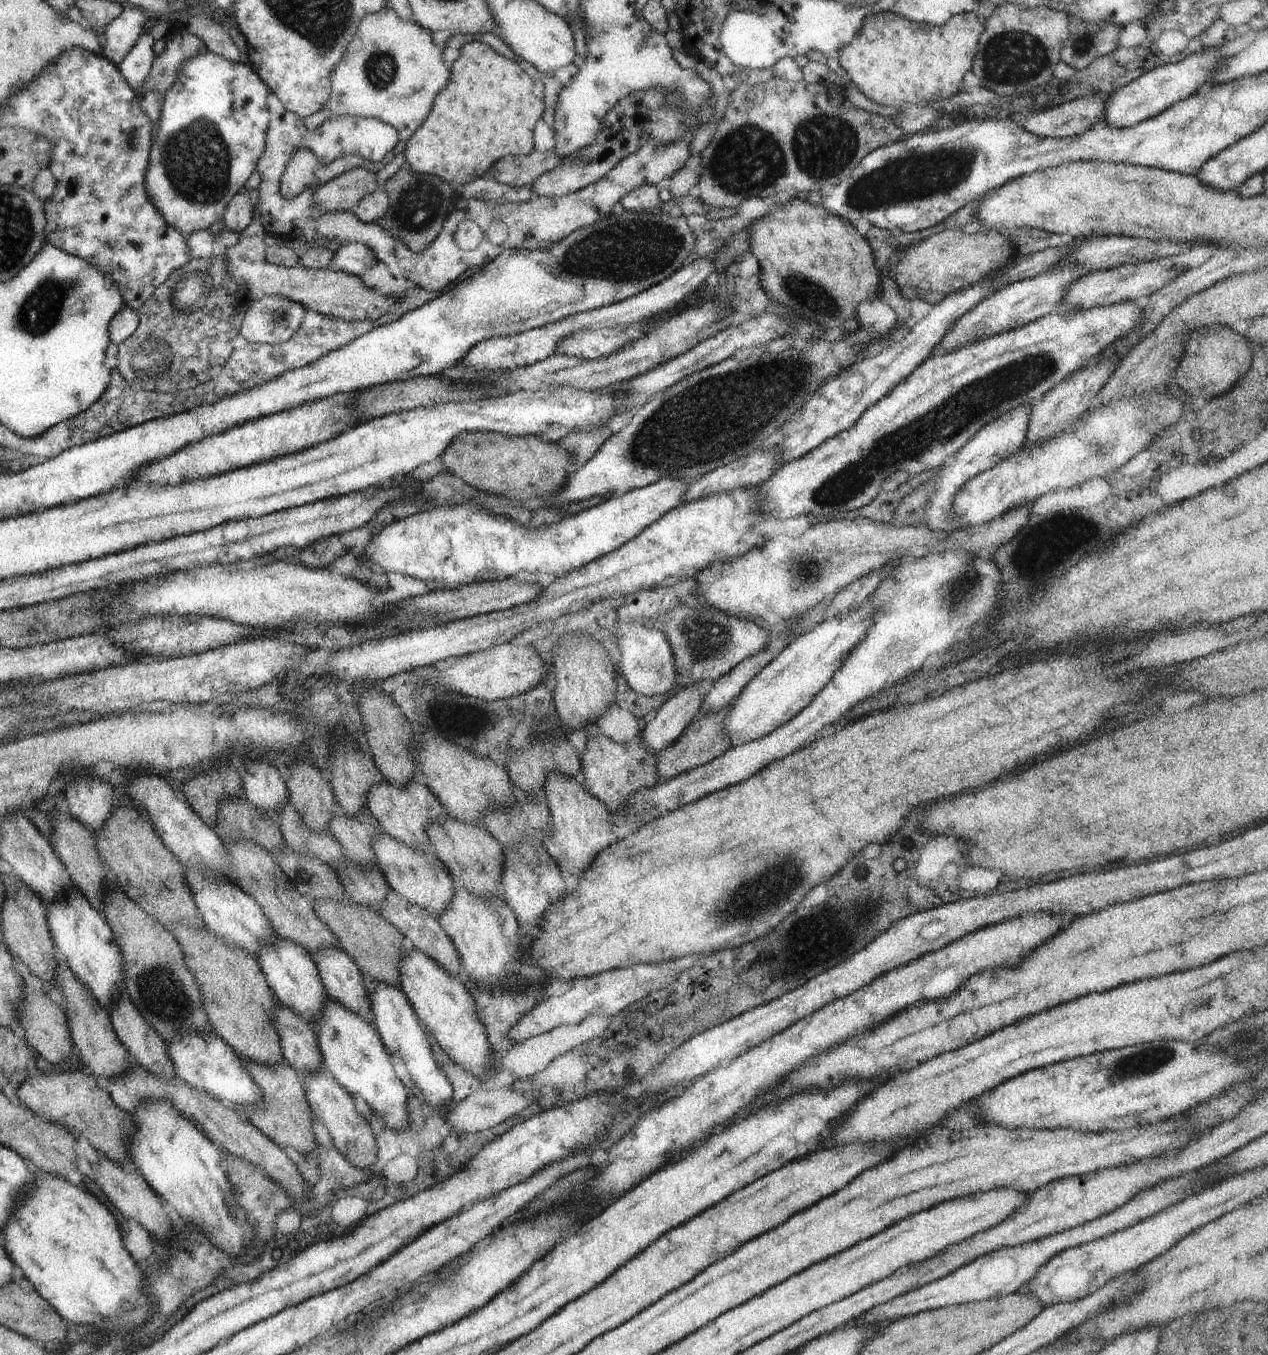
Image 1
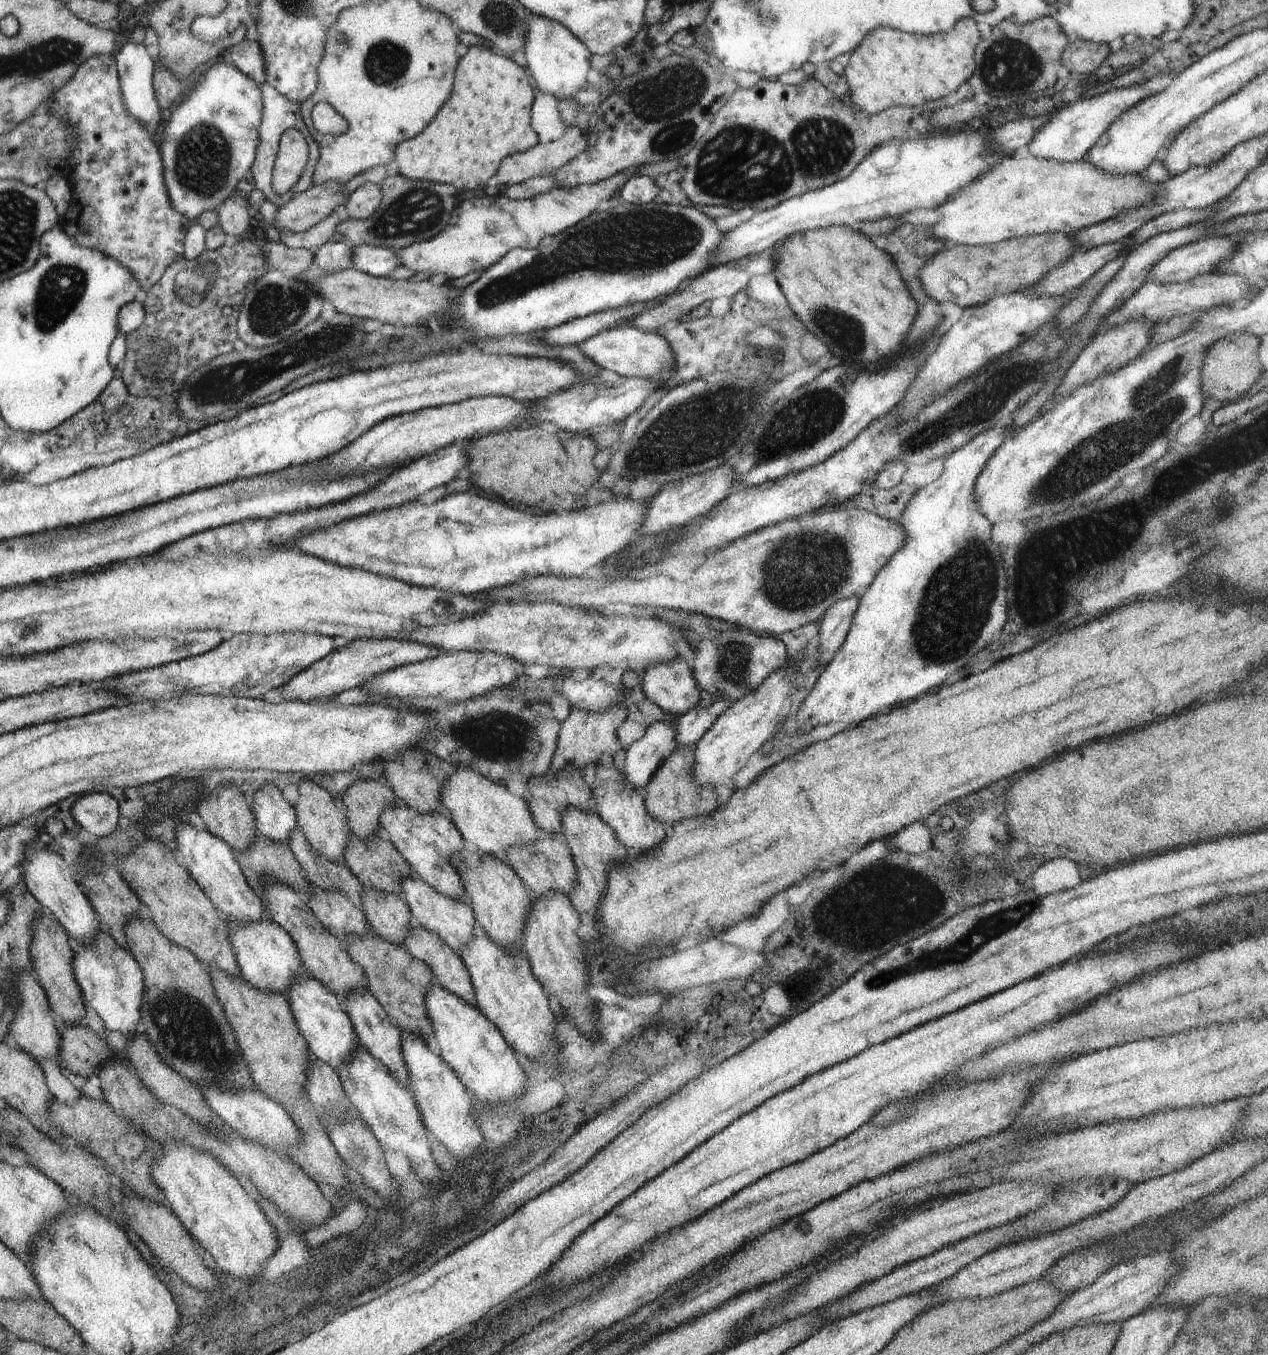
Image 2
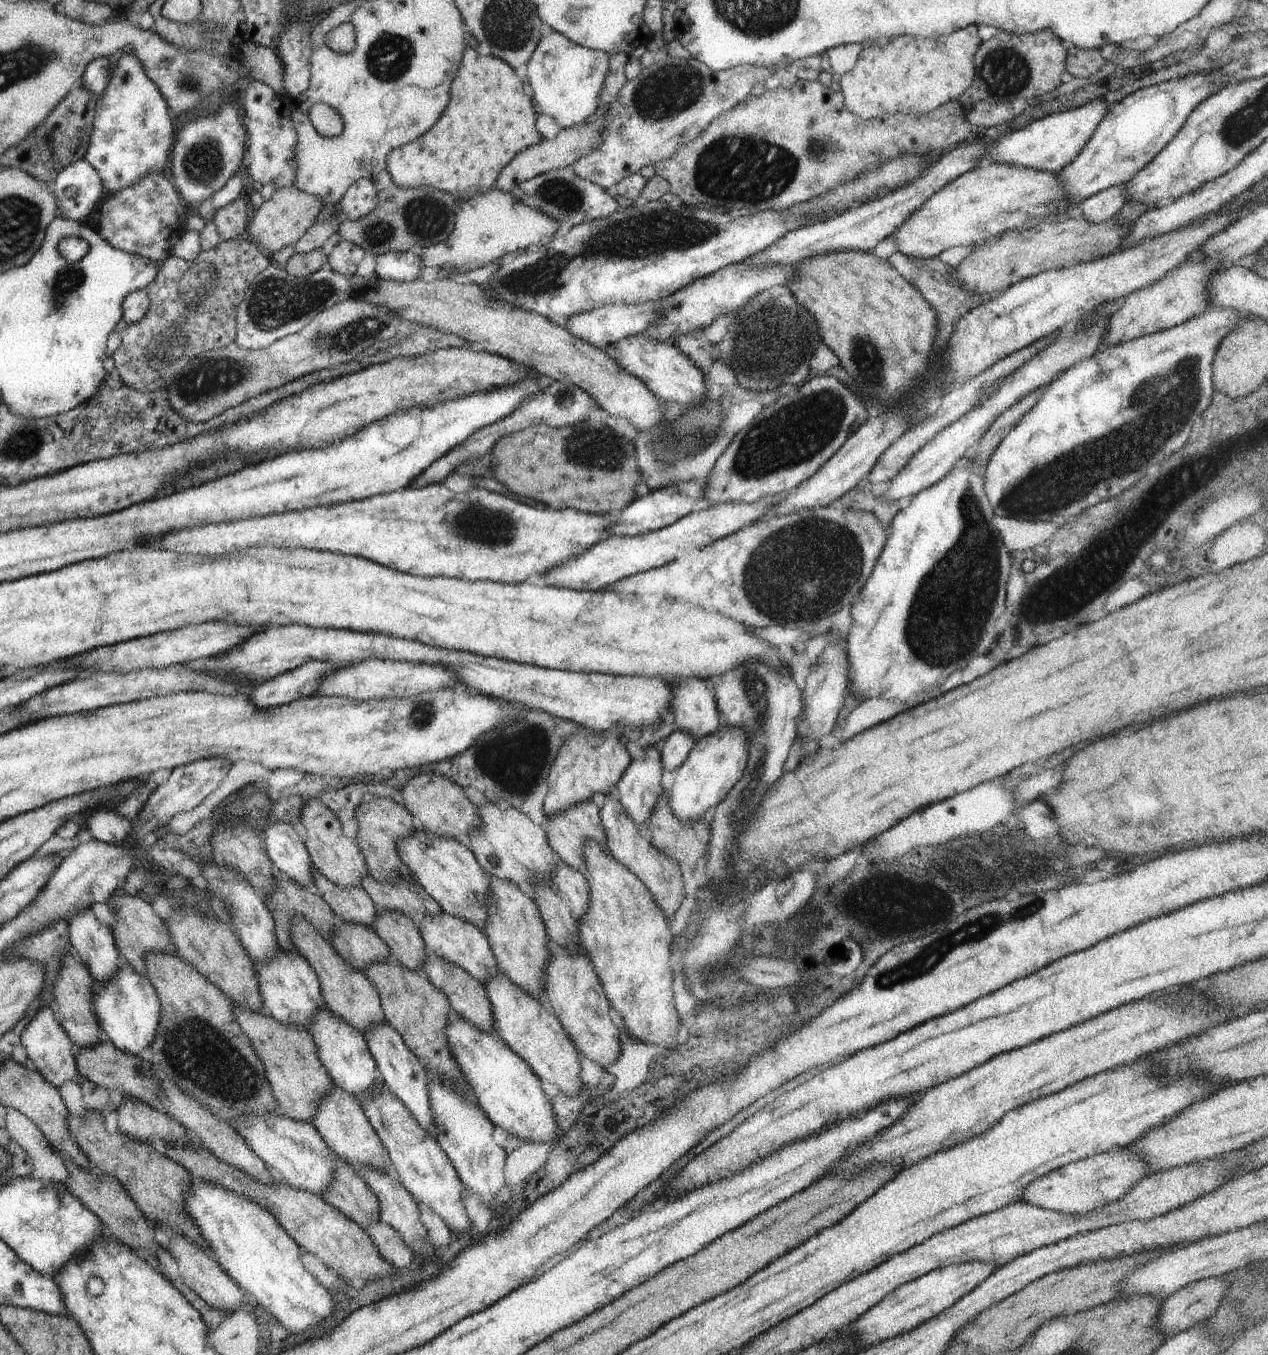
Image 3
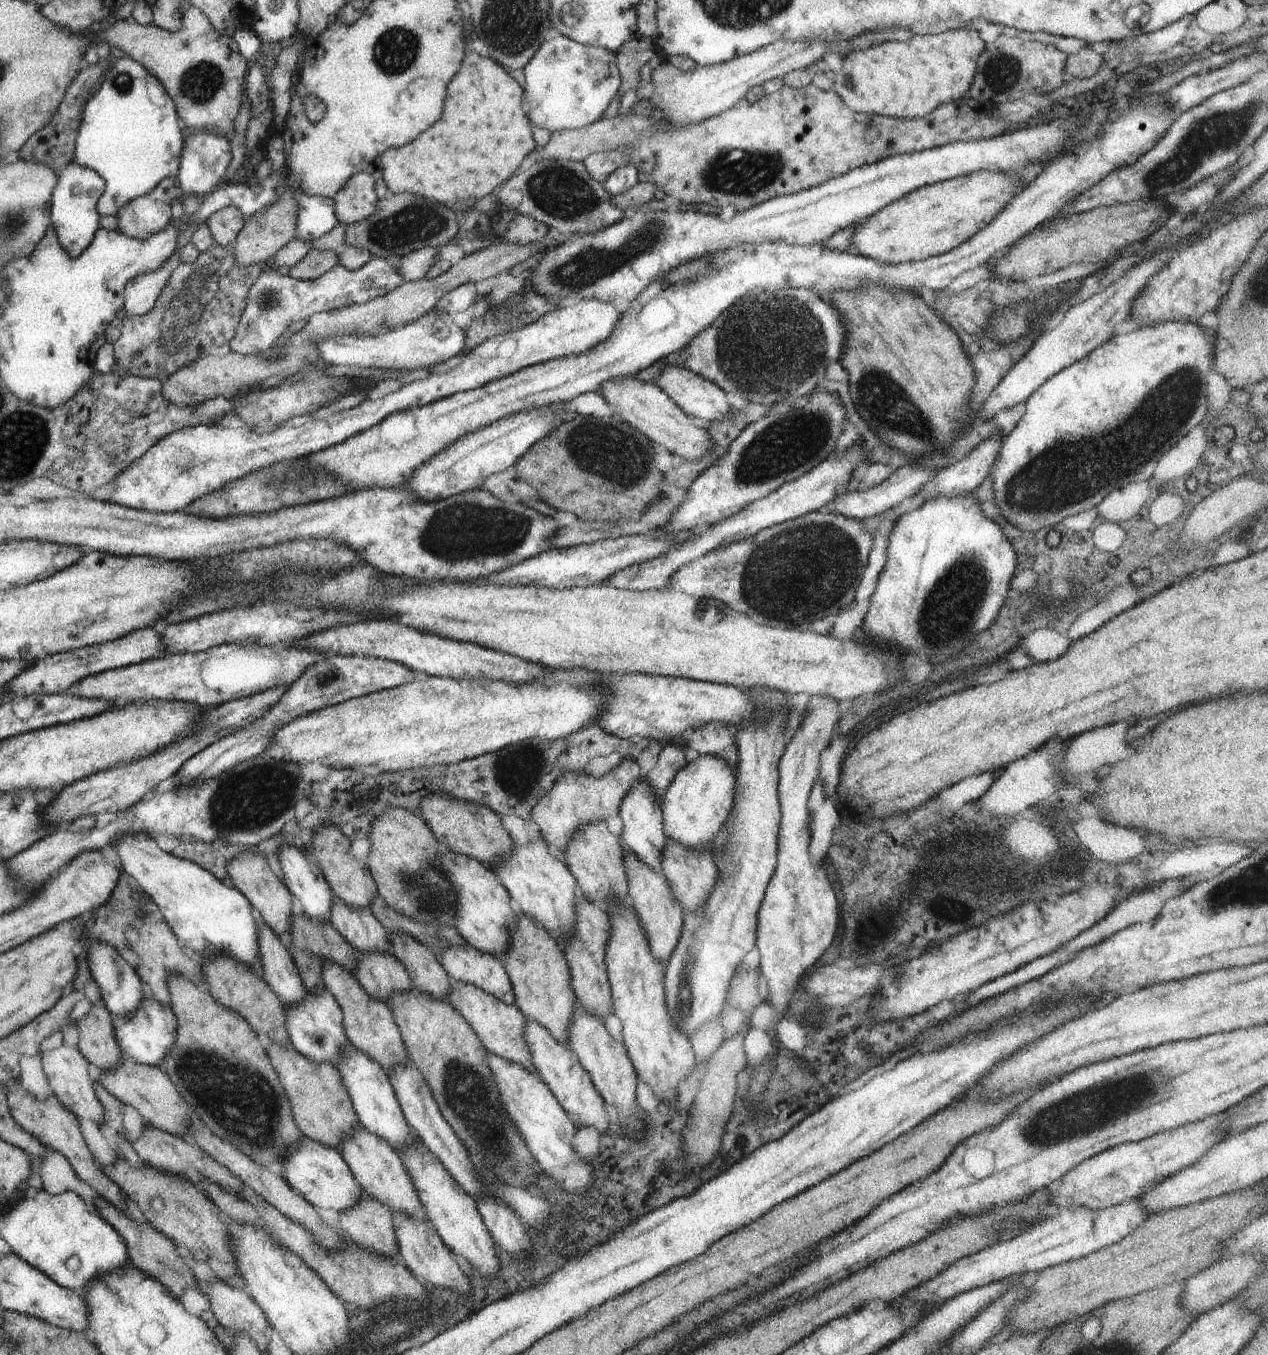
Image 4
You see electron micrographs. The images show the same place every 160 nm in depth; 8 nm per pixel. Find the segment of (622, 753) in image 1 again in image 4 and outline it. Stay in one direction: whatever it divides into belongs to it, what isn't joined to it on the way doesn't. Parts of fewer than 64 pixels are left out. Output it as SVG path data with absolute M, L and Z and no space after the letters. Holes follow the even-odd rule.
M621 836L619 841L623 848L623 859L629 886L628 901L631 902L630 906L636 909L637 918L648 937L649 948L653 957L666 965L678 944L681 934L683 923L681 904L677 903L677 900L673 897L673 890L667 878L652 870L651 866L645 865L630 849L627 849Z

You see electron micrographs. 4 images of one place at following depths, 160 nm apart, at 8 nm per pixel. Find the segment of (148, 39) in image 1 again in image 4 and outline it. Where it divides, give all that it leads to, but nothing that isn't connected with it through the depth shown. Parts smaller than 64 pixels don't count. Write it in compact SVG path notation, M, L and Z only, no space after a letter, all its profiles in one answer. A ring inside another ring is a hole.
M130 56L116 60L107 70L98 90L87 100L83 108L83 121L75 138L72 162L85 166L105 180L105 189L96 204L100 216L114 216L127 202L148 194L160 181L171 178L176 180L179 171L184 138L176 107L161 82L139 62Z

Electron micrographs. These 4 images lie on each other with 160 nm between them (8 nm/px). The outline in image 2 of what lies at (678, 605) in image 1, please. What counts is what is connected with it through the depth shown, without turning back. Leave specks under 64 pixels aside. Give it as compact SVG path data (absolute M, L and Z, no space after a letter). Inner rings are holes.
M744 628L741 631L720 631L717 641L708 638L690 640L694 654L691 671L700 689L720 694L731 704L752 692L771 672L784 669L789 656L781 640L774 636L756 636Z

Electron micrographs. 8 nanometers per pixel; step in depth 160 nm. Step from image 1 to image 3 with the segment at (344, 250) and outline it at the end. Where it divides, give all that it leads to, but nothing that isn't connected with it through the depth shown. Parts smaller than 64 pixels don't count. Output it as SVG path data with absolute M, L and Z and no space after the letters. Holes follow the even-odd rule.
M386 252L376 256L376 274L379 279L392 280L394 282L414 282L421 278L422 258L414 252Z

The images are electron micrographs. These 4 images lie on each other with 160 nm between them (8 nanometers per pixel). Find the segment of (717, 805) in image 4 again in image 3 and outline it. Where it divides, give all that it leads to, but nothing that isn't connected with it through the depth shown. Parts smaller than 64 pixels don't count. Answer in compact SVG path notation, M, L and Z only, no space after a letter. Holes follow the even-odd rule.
M720 726L718 734L698 739L688 759L666 779L668 806L680 822L696 822L712 810L740 781L748 762L748 734L740 728Z

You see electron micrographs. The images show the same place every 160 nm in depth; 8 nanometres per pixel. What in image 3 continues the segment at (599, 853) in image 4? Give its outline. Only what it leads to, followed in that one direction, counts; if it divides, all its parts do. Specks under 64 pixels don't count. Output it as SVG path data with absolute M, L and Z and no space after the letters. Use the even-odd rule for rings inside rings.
M593 800L578 802L576 806L570 806L568 810L560 812L560 814L544 817L541 825L545 830L546 838L548 838L548 845L559 858L559 861L570 866L572 870L580 872L587 880L588 870L586 870L586 860L584 860L584 844L592 840L592 842L598 842L600 846L607 848L607 839L602 825L600 809Z

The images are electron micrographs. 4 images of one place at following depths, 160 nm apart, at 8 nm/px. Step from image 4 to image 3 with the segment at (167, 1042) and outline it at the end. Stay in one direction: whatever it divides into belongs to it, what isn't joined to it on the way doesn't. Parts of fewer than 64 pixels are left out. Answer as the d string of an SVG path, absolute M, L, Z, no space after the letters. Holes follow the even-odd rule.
M120 954L120 972L116 974L116 978L106 984L95 982L94 992L96 994L92 996L92 1002L96 1017L113 1046L134 1056L139 1056L145 1048L152 1046L156 1030L160 1030L162 1004L149 980L140 978L123 954Z

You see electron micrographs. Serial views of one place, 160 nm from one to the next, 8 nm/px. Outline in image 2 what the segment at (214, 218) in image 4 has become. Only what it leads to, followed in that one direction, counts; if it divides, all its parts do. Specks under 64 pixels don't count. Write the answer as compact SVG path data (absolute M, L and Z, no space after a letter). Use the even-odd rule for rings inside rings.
M235 192L215 210L218 213L218 225L226 235L242 237L254 226L253 212L247 200L240 192Z

